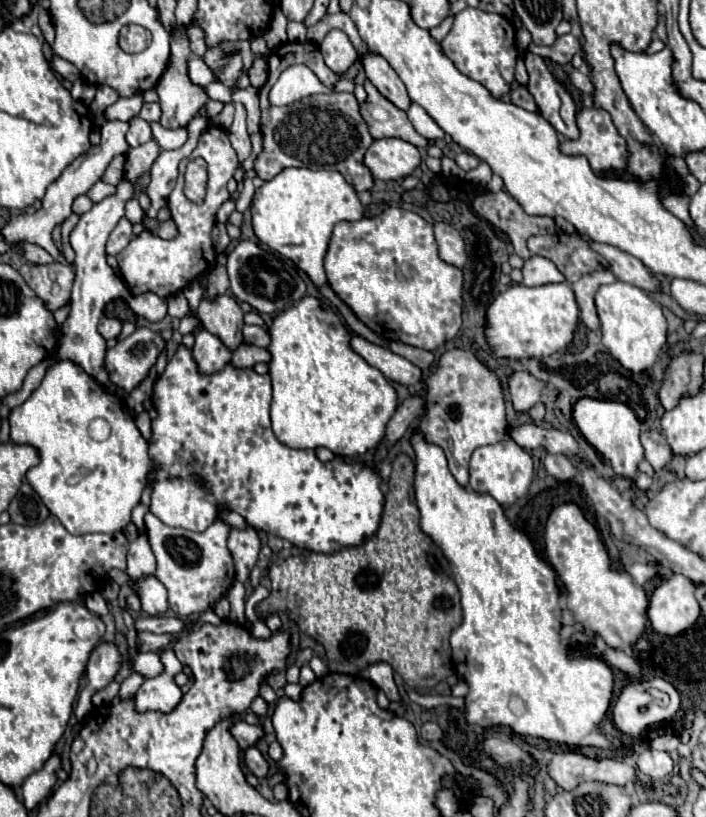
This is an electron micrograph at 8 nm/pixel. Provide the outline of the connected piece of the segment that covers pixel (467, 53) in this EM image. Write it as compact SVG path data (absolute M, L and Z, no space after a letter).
M466 7L454 17L452 31L444 37L442 53L458 67L460 73L482 83L492 97L500 99L510 93L516 65L516 29L508 19L496 13L486 13L476 7Z

